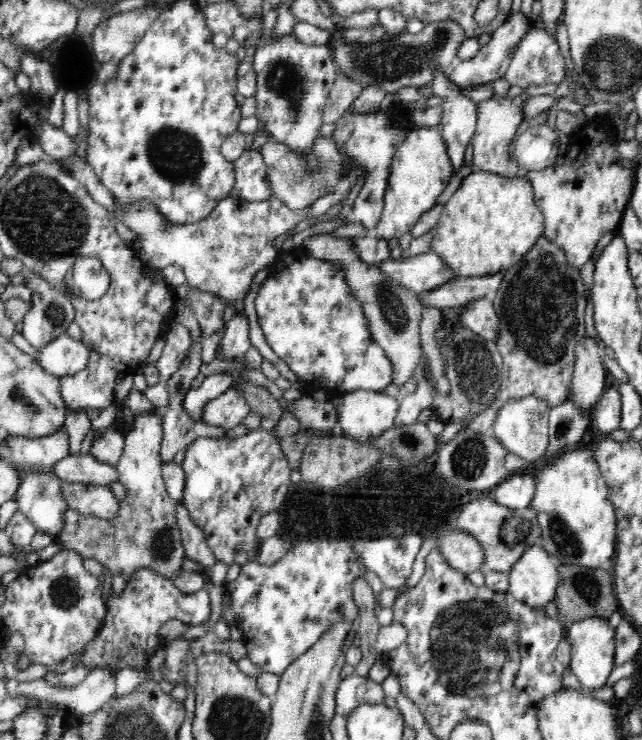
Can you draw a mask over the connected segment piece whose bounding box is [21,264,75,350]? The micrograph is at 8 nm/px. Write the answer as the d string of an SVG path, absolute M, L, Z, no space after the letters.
M25 264L21 266L21 272L28 278L26 287L32 292L30 308L23 318L23 336L32 345L32 348L40 350L44 344L56 340L58 336L66 333L66 329L75 321L74 305L71 297L66 297L64 293L58 292L57 288L52 287L47 280L40 275L32 272Z

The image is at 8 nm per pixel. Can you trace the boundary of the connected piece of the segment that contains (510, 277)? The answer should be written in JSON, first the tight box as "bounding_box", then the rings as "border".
{"bounding_box":[465,234,587,433],"border":[[[544,234],[539,236],[524,257],[507,269],[500,289],[493,298],[493,307],[500,323],[497,339],[493,344],[499,350],[503,360],[497,397],[491,407],[484,409],[482,414],[478,414],[465,427],[466,429],[476,433],[492,431],[498,408],[510,398],[535,396],[540,400],[545,400],[551,409],[567,401],[576,360],[576,342],[586,336],[584,309],[587,302],[584,296],[587,292],[580,277],[580,269],[570,265],[566,253],[554,242],[548,240]]]}

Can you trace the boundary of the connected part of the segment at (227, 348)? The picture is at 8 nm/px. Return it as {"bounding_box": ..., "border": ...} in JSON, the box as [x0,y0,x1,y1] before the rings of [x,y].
{"bounding_box":[221,313,250,358],"border":[[[236,313],[227,321],[224,337],[221,339],[222,358],[242,358],[250,348],[250,324],[244,313]]]}

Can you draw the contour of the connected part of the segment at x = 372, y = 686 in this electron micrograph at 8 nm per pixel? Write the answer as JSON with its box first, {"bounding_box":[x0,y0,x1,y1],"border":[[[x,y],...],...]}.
{"bounding_box":[335,672,386,717],"border":[[[354,672],[340,681],[335,696],[335,712],[347,717],[360,704],[382,704],[384,700],[386,693],[381,685]]]}

